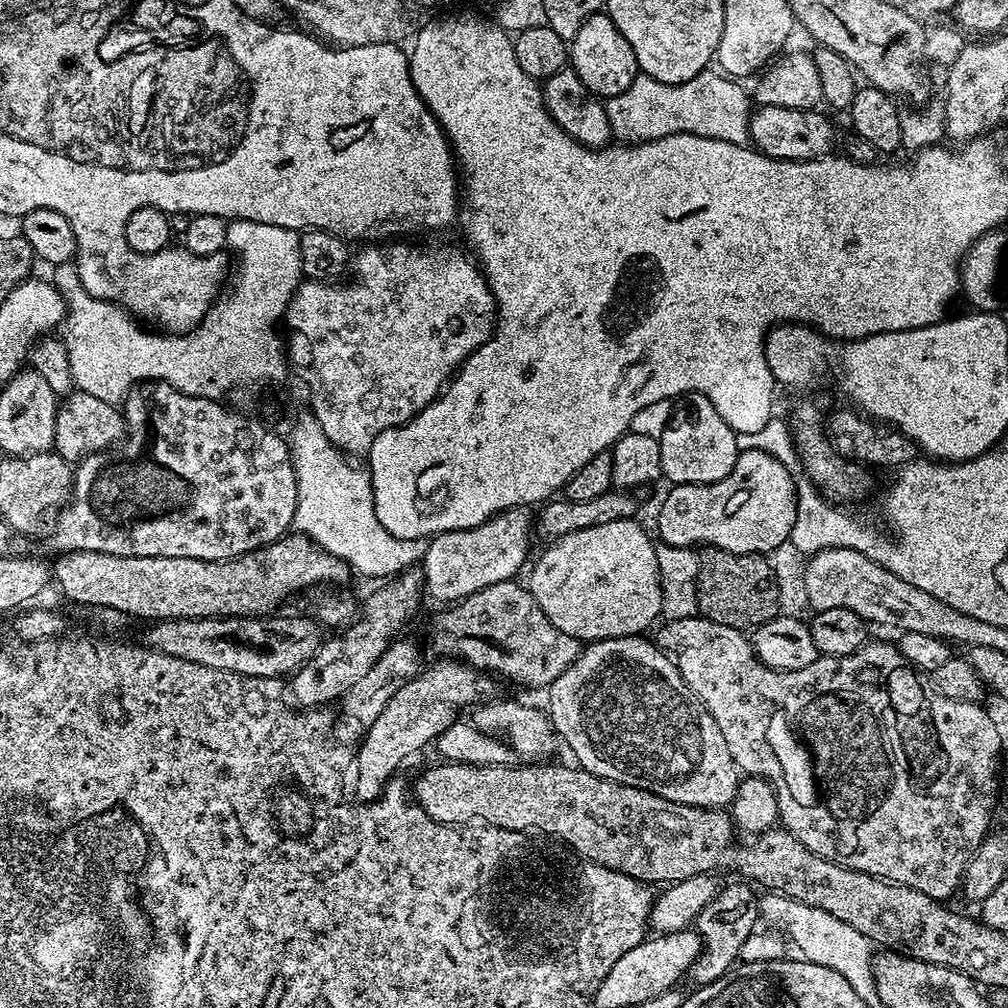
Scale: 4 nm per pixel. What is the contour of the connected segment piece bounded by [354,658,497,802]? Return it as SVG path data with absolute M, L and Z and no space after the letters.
M440 658L435 662L437 664L432 664L429 668L427 665L419 676L406 682L406 686L402 686L402 690L398 690L398 694L386 702L382 714L374 718L364 733L359 745L360 753L357 751L354 756L358 799L368 802L377 800L385 784L397 775L396 767L407 756L414 755L427 744L429 747L449 726L456 723L463 708L471 709L495 693L492 691L495 690L497 681L491 675L451 658Z

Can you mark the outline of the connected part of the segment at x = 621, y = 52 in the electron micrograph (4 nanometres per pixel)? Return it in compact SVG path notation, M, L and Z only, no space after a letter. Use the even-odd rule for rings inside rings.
M607 11L595 12L574 34L570 41L570 67L578 74L582 86L586 86L589 92L597 98L607 98L614 94L622 94L630 82L638 74L634 50L630 50L630 42L622 38L618 26L608 17Z

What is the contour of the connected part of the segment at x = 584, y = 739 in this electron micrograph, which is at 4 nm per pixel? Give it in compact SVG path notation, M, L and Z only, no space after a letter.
M647 635L619 636L618 638L606 638L585 643L581 647L576 661L566 670L562 670L562 674L558 674L558 678L554 678L554 682L548 685L546 695L548 695L548 704L546 703L548 719L552 721L552 727L557 737L563 743L564 740L568 743L569 750L576 755L575 763L579 767L585 768L590 774L626 786L650 790L670 802L678 802L695 808L723 809L732 804L742 776L734 758L730 758L730 750L726 750L726 738L722 738L722 730L718 730L712 715L702 707L700 701L696 699L696 695L690 690L690 686L686 686L686 682L671 656L662 651Z

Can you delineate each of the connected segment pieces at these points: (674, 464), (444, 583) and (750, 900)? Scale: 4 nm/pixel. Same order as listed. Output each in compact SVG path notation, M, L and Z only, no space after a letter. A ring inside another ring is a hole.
M689 392L687 396L675 401L668 424L658 437L662 450L662 476L669 485L677 484L713 484L730 470L734 470L734 462L738 455L736 447L737 433L726 422L722 422L722 414L714 410L710 398L697 392Z
M527 507L507 508L505 512L498 512L482 522L482 526L474 526L470 530L450 530L439 532L437 536L428 540L428 548L424 552L422 567L422 584L428 587L428 592L436 600L444 602L459 602L470 594L482 590L486 586L494 586L503 580L519 577L520 567L528 556L528 539L534 536L534 516Z
M736 882L740 884L730 884L725 889L724 887L717 893L716 897L706 905L697 916L694 926L701 937L703 944L700 957L692 964L690 978L695 981L694 984L703 986L712 981L723 979L727 973L726 970L739 959L741 948L746 942L746 938L750 936L756 929L759 921L759 897L754 894L755 889L746 882Z

